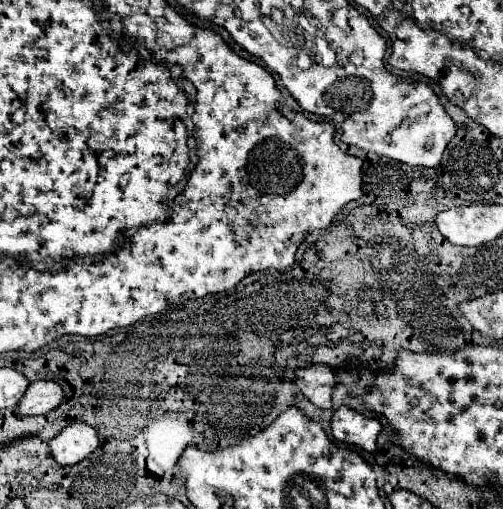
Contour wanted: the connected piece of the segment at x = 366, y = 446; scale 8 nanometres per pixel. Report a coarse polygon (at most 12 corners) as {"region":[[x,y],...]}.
{"region":[[342,406],[332,416],[336,440],[376,452],[382,424]]}

